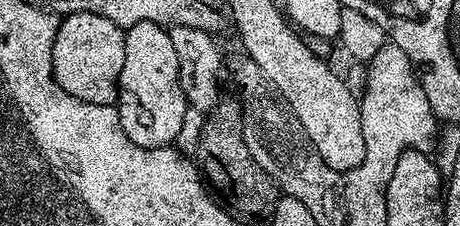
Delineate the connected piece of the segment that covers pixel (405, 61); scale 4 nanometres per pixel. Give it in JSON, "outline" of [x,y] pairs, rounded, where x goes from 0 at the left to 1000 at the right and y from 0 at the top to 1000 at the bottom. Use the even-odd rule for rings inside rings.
{"outline":[[[833,199],[800,279],[798,381],[780,447],[793,686],[802,673],[802,611],[811,611],[811,788],[850,788],[867,690],[883,664],[924,673],[935,659],[930,646],[954,549],[941,513],[935,442],[904,336],[896,274],[865,204]],[[828,354],[833,425],[828,425]]]}

